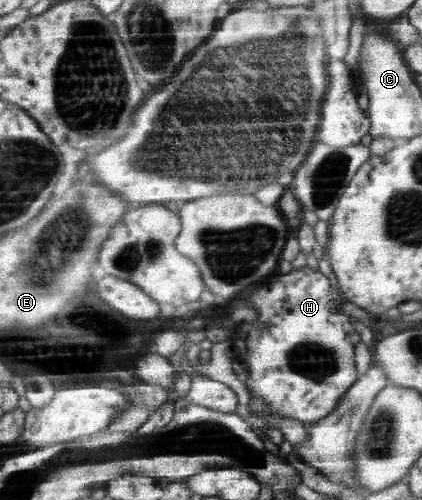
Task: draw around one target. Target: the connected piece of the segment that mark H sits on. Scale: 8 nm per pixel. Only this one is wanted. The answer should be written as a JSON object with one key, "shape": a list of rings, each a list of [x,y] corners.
{"shape":[[[309,265],[301,269],[294,268],[248,299],[246,305],[258,310],[259,318],[254,325],[244,325],[238,343],[233,344],[238,345],[235,348],[237,358],[243,358],[250,371],[246,383],[249,391],[266,401],[266,405],[270,405],[276,415],[304,421],[308,427],[316,425],[334,413],[344,395],[356,385],[360,377],[356,367],[356,349],[362,343],[362,337],[354,326],[354,321],[358,319],[340,311],[341,304],[346,300],[341,289],[334,289],[324,273]]]}

